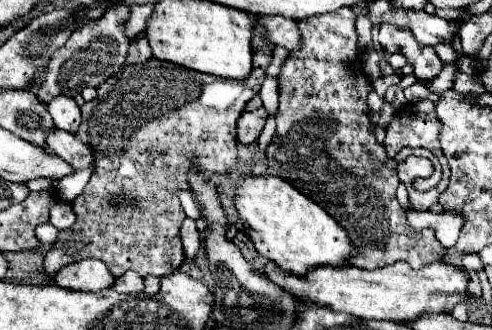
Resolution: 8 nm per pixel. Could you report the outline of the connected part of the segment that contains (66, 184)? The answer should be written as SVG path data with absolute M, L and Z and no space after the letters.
M93 167L83 169L83 171L75 171L73 175L63 177L63 179L59 181L59 197L61 197L65 203L73 203L73 199L75 199L77 195L81 195L81 191L85 189L91 173L93 173Z

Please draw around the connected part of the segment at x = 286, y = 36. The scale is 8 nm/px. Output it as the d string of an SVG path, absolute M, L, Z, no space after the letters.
M257 15L253 19L255 19L257 27L265 29L267 41L271 41L275 45L283 45L289 51L299 49L301 35L299 35L299 29L293 19L287 19L281 15Z

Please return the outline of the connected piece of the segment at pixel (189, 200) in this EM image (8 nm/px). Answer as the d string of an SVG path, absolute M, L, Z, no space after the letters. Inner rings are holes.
M181 191L179 199L181 199L181 205L183 205L183 209L185 209L187 217L191 217L191 219L194 220L197 220L199 217L201 217L201 213L203 213L203 207L197 203L197 199L193 199L191 191Z

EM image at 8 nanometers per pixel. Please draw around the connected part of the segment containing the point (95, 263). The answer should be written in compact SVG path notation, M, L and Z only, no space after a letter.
M89 257L61 267L61 271L55 273L53 281L55 285L73 291L101 291L111 287L115 277L109 273L103 261Z

